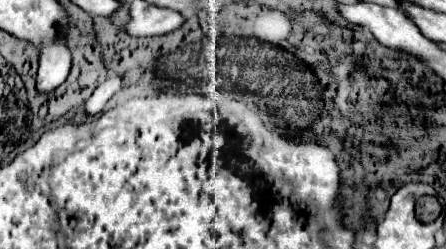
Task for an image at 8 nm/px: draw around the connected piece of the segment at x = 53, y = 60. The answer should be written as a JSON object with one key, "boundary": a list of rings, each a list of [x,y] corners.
{"boundary":[[[57,41],[47,49],[43,47],[35,89],[43,95],[51,93],[67,79],[69,69],[71,69],[71,55],[69,55],[69,49],[65,47],[65,41]]]}

